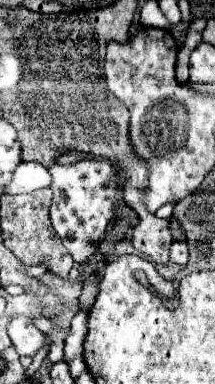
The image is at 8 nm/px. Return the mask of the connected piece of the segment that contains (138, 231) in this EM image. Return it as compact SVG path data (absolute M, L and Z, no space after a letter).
M128 196L128 204L140 216L140 222L134 228L134 238L132 238L134 248L140 254L144 254L148 260L152 260L156 264L166 264L168 262L168 248L172 244L168 220L148 214L140 202L140 196Z

